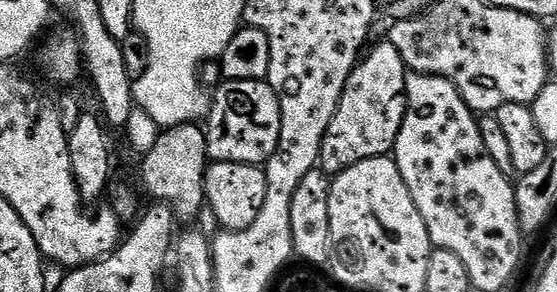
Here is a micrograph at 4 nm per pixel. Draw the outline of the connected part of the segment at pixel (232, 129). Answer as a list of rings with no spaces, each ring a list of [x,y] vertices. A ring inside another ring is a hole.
[[[266,80],[223,81],[211,97],[211,112],[205,118],[205,132],[207,156],[211,161],[262,166],[278,147],[281,135],[281,107],[273,87]]]

